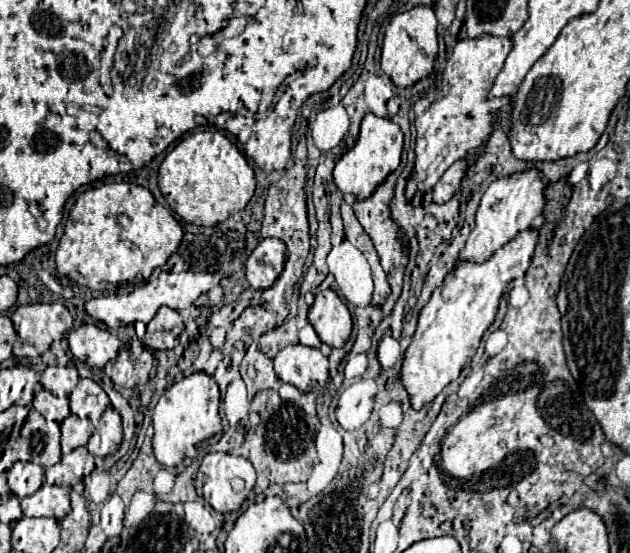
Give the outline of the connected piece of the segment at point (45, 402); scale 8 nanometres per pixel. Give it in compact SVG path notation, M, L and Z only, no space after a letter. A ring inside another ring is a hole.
M39 389L35 393L33 408L39 411L47 421L57 421L57 423L61 423L65 417L71 415L69 399L55 397L45 389Z

